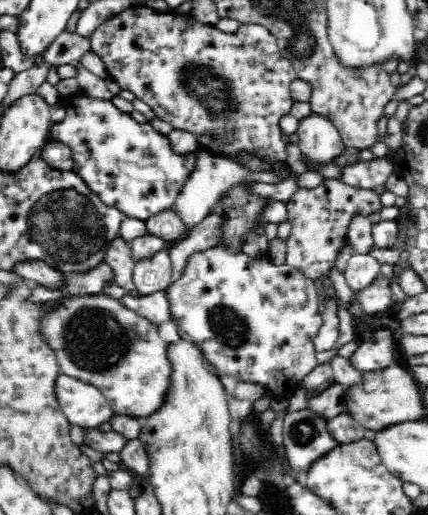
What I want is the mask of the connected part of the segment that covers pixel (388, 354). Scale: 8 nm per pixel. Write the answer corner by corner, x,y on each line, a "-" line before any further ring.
388,327
379,328
374,332
373,338
369,342
359,340
358,347
348,357
350,367
363,374
364,372
394,366
397,360
394,358
396,350
393,346
396,345
396,335
392,334

